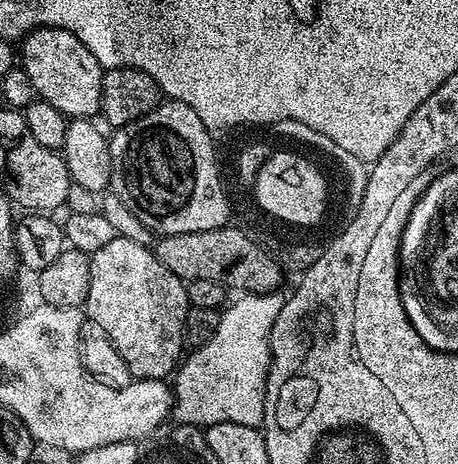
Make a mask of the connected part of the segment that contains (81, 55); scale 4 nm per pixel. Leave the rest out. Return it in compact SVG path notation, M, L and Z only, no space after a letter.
M35 27L19 44L18 63L29 77L35 94L69 120L92 119L99 112L105 68L74 33L57 27Z

